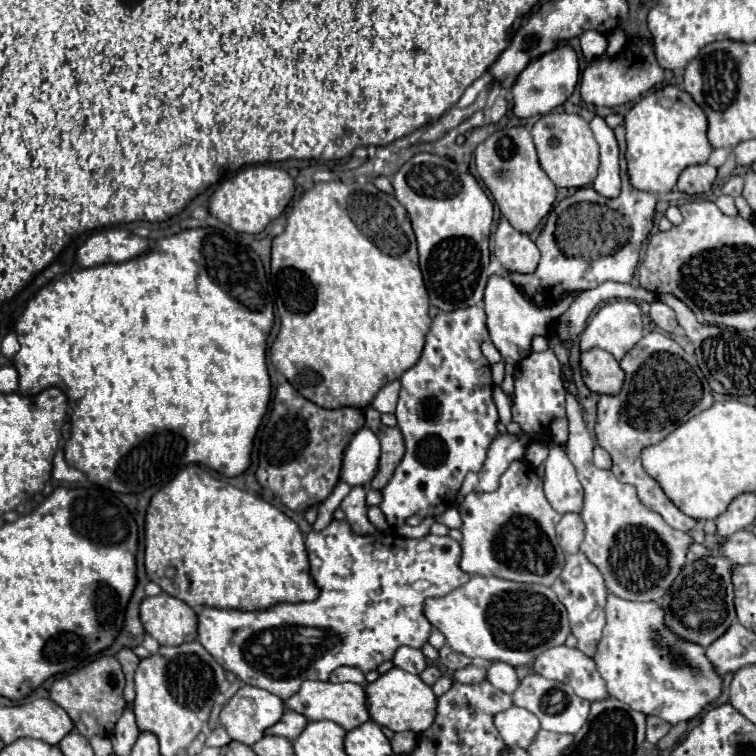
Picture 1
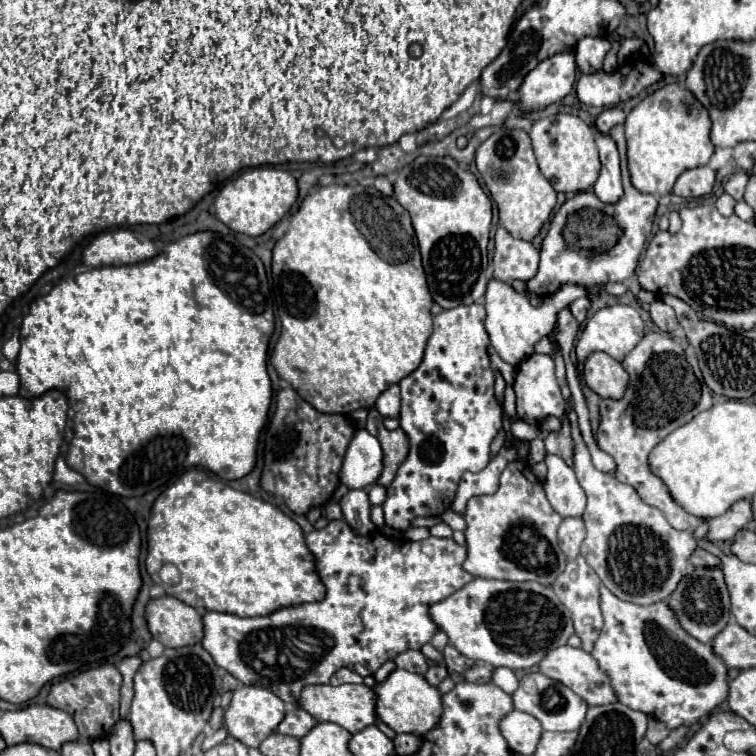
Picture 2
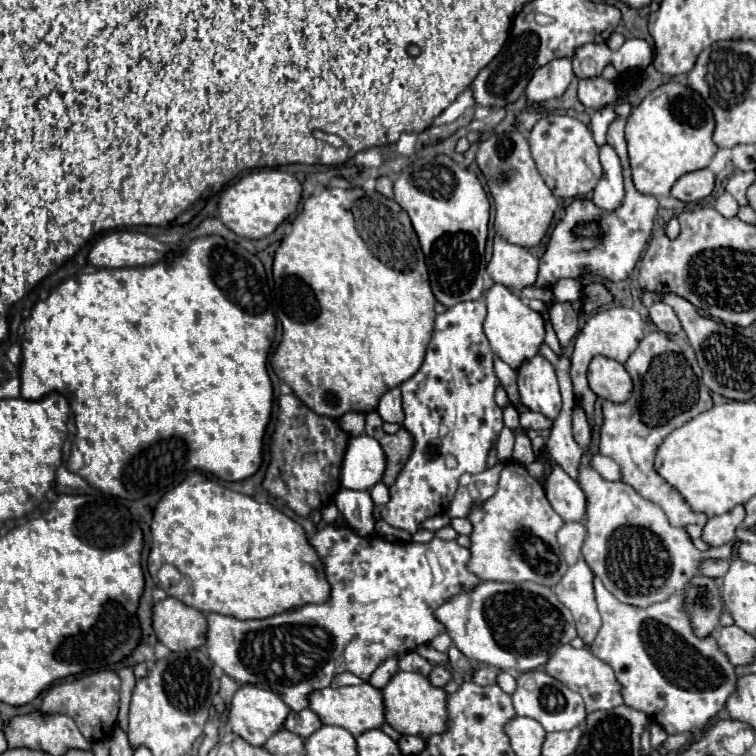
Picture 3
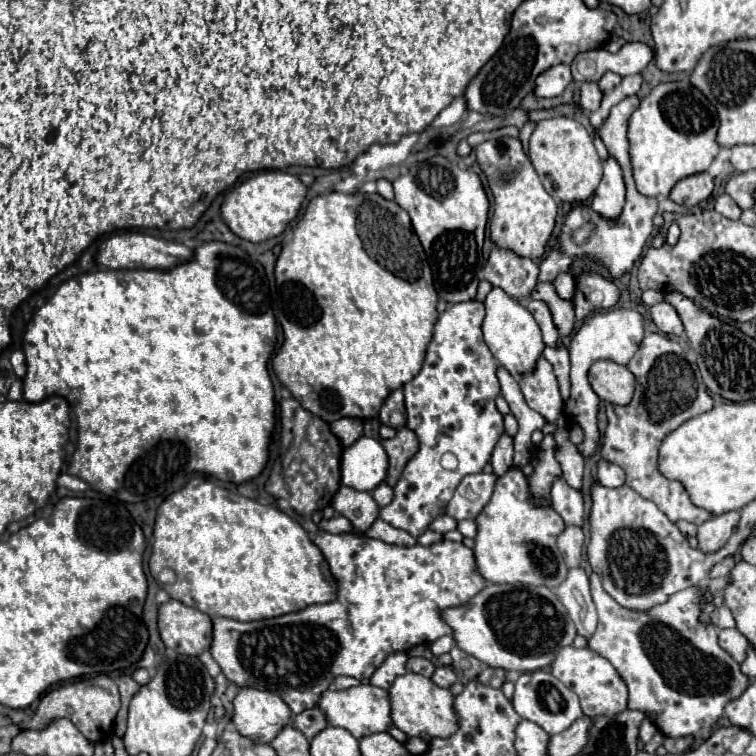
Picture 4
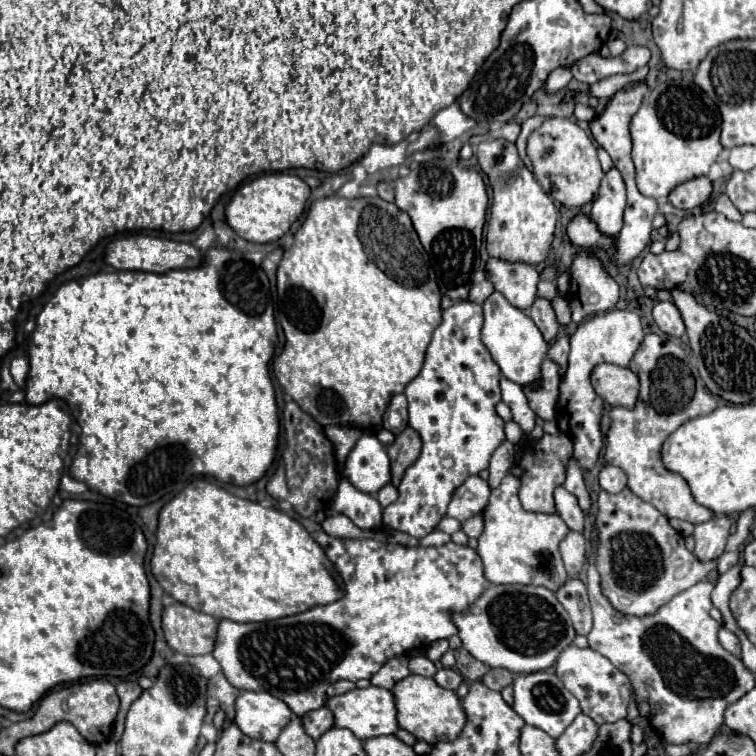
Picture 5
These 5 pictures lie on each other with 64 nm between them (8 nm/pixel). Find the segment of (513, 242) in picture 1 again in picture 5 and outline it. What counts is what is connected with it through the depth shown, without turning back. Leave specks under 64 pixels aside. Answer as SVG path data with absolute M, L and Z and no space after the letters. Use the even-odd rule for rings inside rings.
M490 258L484 274L510 304L526 310L536 300L538 270L532 264Z

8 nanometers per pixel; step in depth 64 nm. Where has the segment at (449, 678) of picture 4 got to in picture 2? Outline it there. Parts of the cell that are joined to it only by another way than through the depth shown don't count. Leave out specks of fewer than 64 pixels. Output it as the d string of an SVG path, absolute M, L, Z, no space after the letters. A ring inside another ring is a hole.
M432 664L432 666L428 668L428 672L424 674L426 682L428 682L428 684L432 684L432 686L438 686L438 684L440 684L440 680L442 680L442 678L446 678L446 676L448 676L448 670L446 670L444 666L436 666L436 664Z

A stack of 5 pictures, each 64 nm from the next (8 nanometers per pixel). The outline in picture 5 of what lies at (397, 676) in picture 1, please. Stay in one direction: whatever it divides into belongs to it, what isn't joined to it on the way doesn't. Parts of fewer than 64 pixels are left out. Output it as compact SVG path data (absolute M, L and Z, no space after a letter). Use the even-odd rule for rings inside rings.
M410 674L404 680L396 682L392 694L396 698L398 726L418 740L424 740L428 744L434 744L436 740L454 740L466 724L466 716L460 708L460 698L456 696L456 692L440 688L432 678Z

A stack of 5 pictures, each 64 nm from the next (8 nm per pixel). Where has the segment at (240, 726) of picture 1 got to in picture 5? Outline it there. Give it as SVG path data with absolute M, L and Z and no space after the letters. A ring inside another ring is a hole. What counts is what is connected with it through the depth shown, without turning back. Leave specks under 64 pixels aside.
M242 692L236 698L236 726L248 736L276 742L280 730L292 720L292 710L270 692Z

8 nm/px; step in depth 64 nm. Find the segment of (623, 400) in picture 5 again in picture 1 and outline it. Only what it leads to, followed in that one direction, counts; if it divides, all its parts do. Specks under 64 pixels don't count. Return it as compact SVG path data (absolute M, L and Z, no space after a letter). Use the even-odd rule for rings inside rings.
M600 348L580 354L580 370L584 384L598 394L616 394L622 388L624 372L616 358Z

